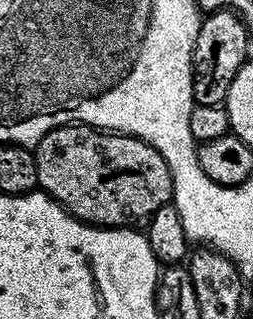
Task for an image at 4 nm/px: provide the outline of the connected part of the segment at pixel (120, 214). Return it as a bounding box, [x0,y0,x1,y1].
[35,123,172,228]

